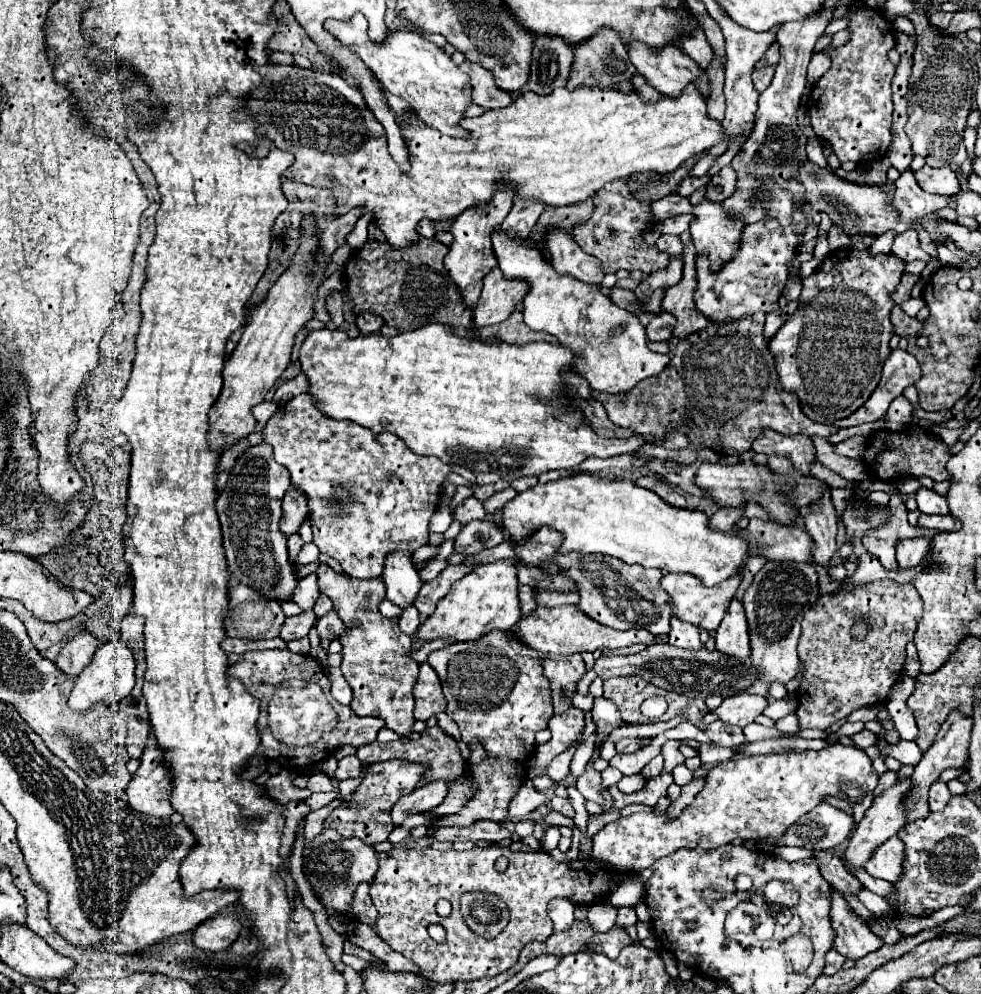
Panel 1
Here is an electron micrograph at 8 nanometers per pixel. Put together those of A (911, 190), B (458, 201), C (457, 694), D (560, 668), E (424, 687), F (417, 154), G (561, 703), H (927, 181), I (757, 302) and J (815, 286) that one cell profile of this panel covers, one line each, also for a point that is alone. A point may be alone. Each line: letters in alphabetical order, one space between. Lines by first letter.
A
B F
C
D G
E
H
I
J

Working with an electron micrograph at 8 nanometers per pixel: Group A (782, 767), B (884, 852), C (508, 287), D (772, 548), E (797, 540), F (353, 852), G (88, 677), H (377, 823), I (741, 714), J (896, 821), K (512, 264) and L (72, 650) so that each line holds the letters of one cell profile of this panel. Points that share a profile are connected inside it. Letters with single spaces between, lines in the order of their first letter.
A
B
C
D E
F
G
H
I
J
K
L

